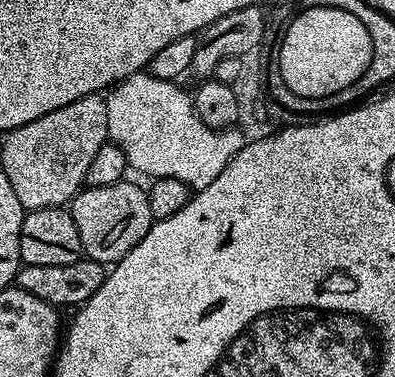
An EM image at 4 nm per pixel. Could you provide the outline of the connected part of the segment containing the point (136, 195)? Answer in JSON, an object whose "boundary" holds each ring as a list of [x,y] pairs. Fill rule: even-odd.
{"boundary":[[[129,181],[103,187],[87,186],[74,196],[68,210],[72,221],[76,221],[85,258],[95,259],[103,265],[117,264],[142,240],[150,224],[155,222],[147,188],[137,187]]]}

